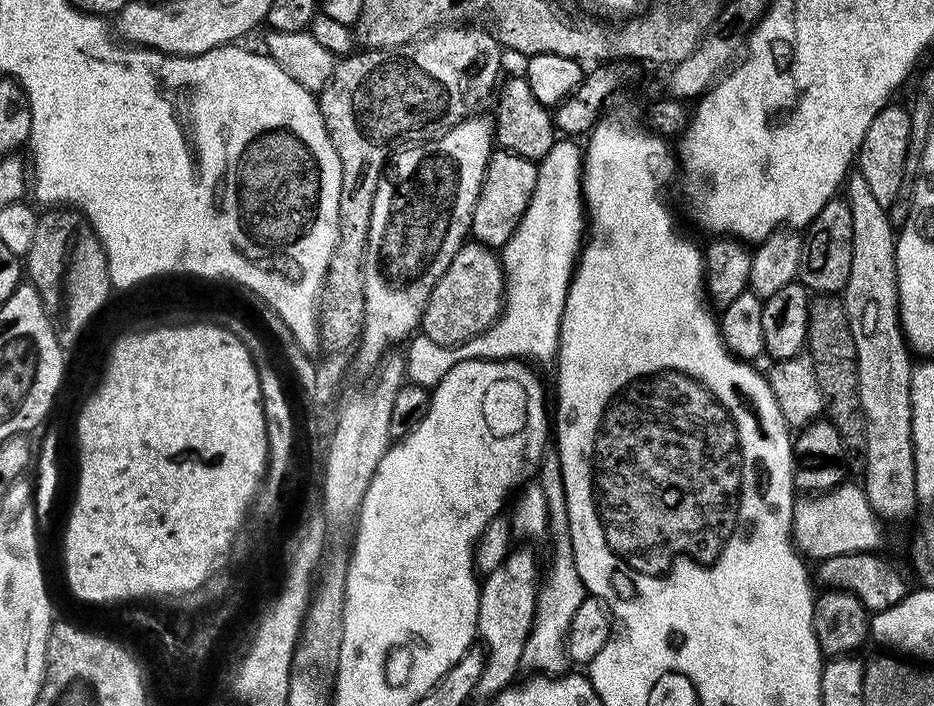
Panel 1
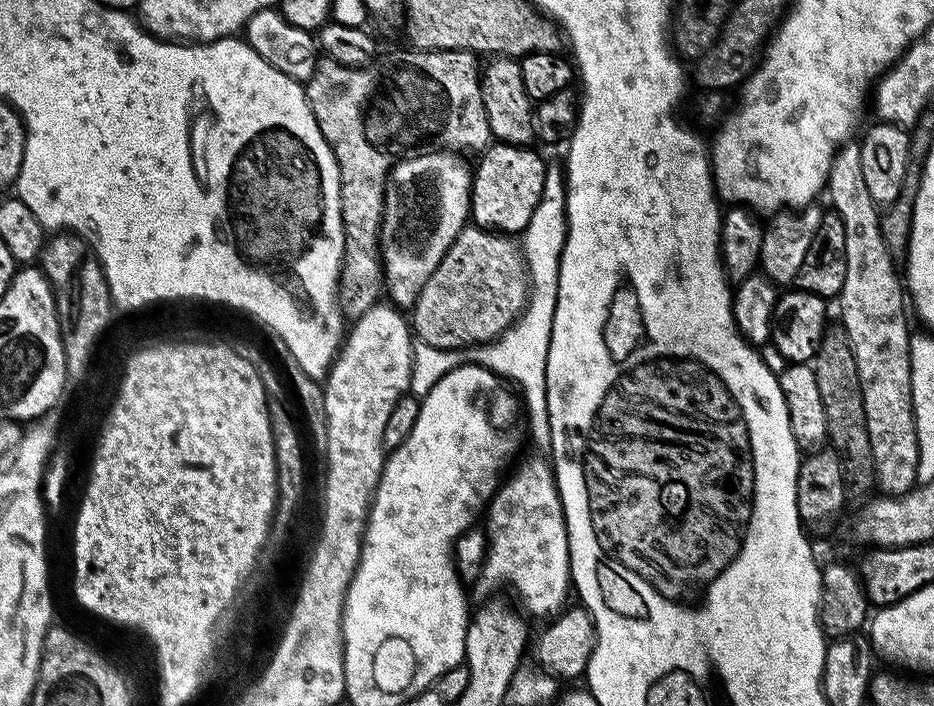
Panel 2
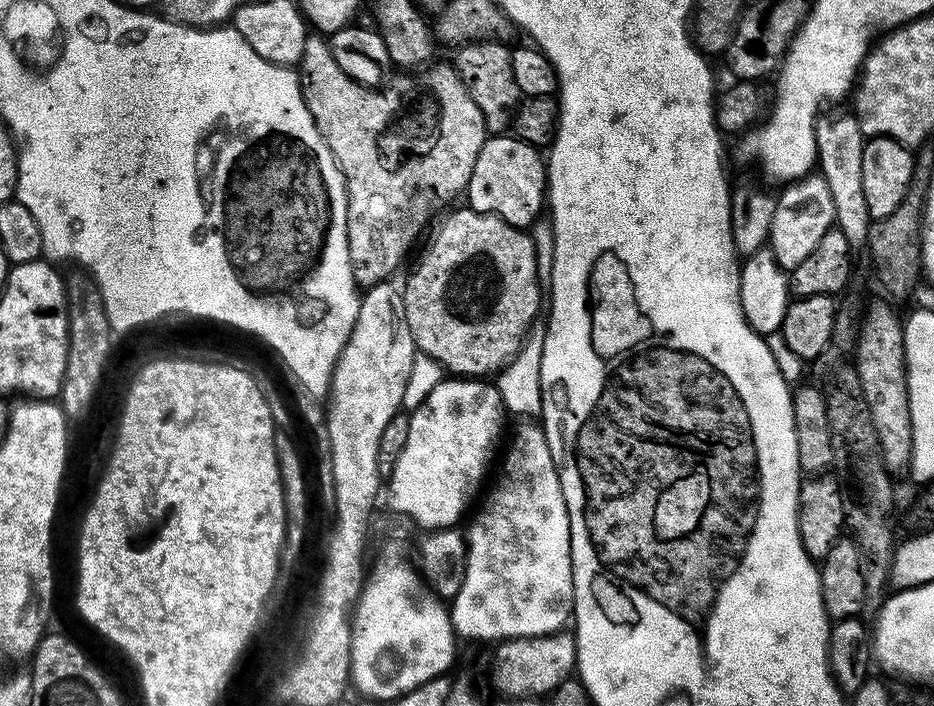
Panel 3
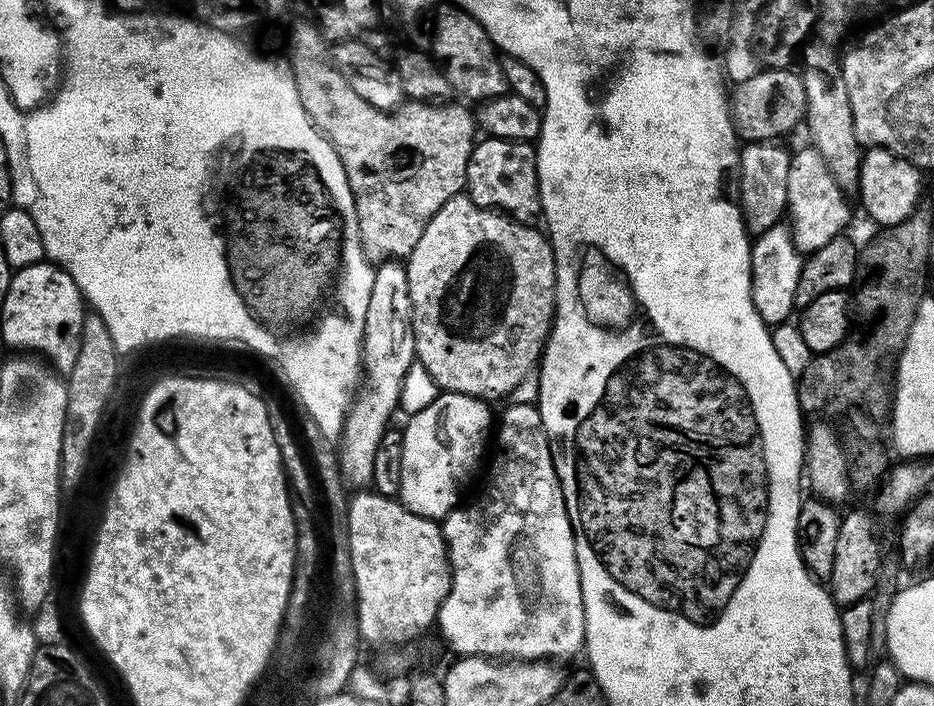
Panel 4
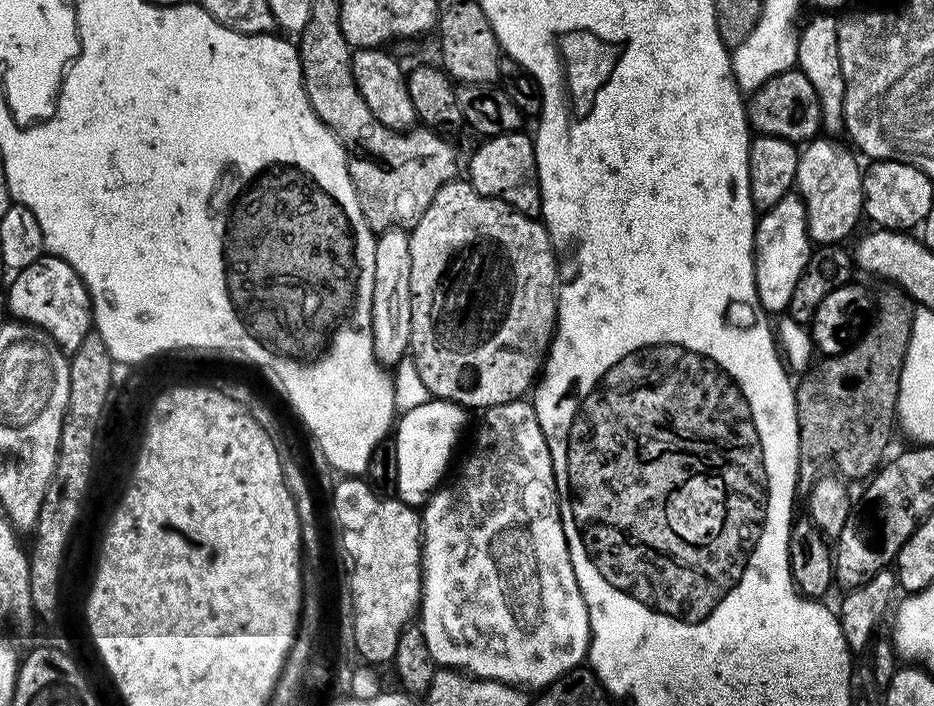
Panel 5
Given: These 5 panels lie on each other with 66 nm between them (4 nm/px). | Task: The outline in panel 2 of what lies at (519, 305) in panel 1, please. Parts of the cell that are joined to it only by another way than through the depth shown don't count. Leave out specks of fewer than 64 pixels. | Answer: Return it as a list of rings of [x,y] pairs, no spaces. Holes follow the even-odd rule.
[[[547,173],[544,178],[542,198],[524,229],[520,242],[529,273],[529,298],[521,316],[495,340],[468,345],[463,349],[432,347],[418,340],[412,347],[411,386],[409,391],[418,398],[437,384],[450,370],[462,365],[479,364],[497,376],[518,384],[526,428],[541,457],[552,455],[549,408],[546,406],[545,370],[549,356],[549,342],[553,334],[554,310],[557,306],[560,256],[567,232],[567,193],[563,175]]]

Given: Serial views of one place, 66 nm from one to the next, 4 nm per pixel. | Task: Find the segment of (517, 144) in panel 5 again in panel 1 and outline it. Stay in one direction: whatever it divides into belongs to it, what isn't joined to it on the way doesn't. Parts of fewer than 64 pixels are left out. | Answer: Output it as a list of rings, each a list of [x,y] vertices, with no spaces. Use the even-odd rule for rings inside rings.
[[[493,151],[472,215],[471,239],[486,248],[500,250],[514,235],[534,194],[537,165],[513,152]]]

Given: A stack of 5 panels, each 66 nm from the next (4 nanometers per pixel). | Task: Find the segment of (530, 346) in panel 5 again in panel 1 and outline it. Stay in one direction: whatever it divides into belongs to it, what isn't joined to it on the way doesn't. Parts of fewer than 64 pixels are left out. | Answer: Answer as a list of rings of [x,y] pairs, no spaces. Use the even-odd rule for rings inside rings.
[[[466,242],[450,262],[446,274],[442,274],[432,288],[424,305],[424,315],[420,317],[419,331],[438,344],[464,344],[496,323],[504,300],[504,271],[497,253],[482,244]]]

